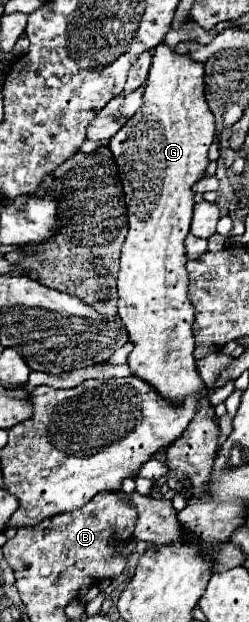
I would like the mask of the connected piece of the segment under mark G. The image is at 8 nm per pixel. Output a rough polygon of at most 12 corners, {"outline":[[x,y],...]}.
{"outline":[[154,50],[110,140],[130,230],[130,370],[198,396],[168,488],[210,490],[220,428],[194,352],[184,238],[214,142],[204,66]]}

